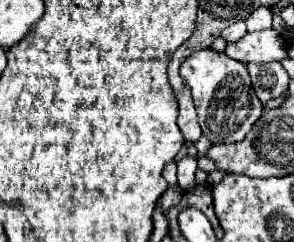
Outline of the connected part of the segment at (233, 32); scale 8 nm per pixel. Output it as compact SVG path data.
M238 20L238 22L234 22L232 26L228 26L226 30L222 30L222 38L224 38L226 42L240 40L244 34L246 34L246 22L244 22L244 20Z

